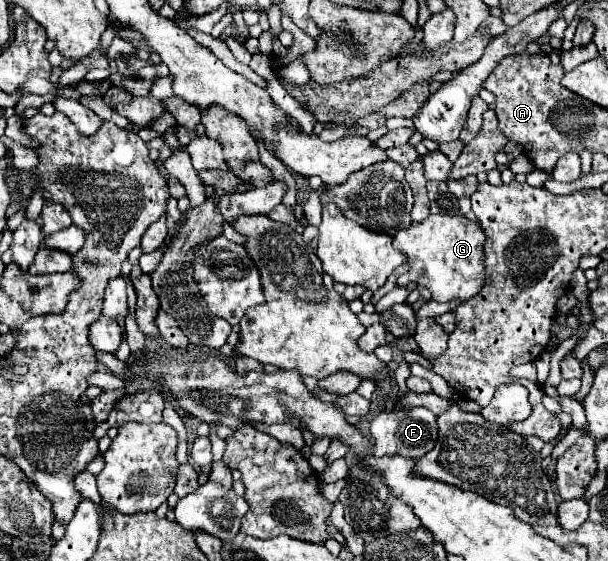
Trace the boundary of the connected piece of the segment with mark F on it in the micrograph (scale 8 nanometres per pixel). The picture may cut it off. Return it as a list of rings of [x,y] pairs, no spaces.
[[[415,407],[415,409],[401,409],[401,411],[383,411],[371,421],[371,437],[373,437],[373,455],[375,457],[385,457],[385,455],[395,455],[399,453],[401,457],[407,457],[411,461],[421,459],[427,451],[435,447],[437,441],[437,419],[435,415],[425,409],[425,407]]]

